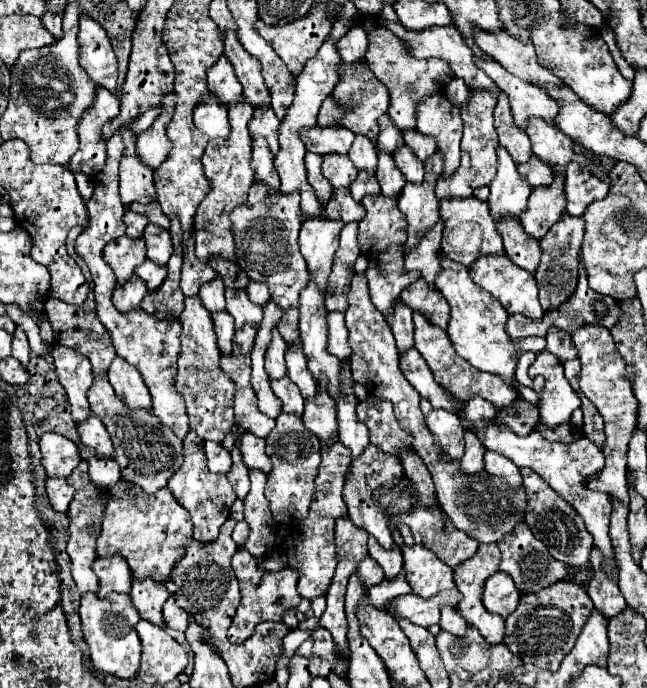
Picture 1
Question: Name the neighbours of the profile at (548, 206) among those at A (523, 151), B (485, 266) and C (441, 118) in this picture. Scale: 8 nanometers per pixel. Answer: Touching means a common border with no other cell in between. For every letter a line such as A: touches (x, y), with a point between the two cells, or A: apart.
A: apart
B: apart
C: apart

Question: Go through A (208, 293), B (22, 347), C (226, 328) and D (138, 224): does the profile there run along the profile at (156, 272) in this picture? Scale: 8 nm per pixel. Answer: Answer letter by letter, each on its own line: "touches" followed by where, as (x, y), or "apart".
A: apart
B: apart
C: apart
D: apart

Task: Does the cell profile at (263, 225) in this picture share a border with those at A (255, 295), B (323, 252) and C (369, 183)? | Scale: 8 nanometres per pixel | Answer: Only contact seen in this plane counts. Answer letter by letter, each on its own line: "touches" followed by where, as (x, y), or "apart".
A: touches (264, 283)
B: touches (302, 254)
C: apart

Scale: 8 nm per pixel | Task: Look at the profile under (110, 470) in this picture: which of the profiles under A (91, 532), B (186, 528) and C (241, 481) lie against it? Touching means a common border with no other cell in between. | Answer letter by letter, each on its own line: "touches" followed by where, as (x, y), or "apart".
A: touches (91, 479)
B: touches (114, 486)
C: apart

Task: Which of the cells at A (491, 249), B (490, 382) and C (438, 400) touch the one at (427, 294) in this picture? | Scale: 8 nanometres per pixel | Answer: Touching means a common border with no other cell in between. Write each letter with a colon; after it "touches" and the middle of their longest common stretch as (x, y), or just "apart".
A: apart
B: touches (429, 321)
C: apart

